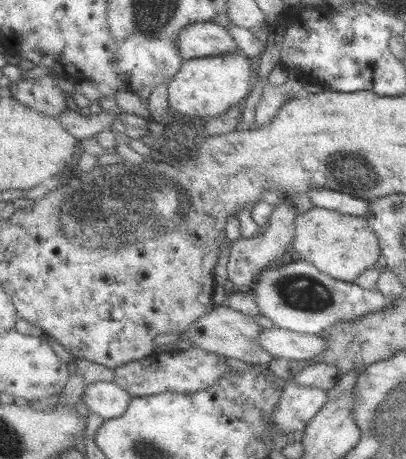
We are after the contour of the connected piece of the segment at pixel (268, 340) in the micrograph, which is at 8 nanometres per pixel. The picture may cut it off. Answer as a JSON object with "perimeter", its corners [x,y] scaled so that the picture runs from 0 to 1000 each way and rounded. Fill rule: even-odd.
{"perimeter":[[[682,710],[653,717],[635,741],[675,780],[712,780],[759,789],[803,760],[803,736],[781,728],[746,728],[697,719]]]}

